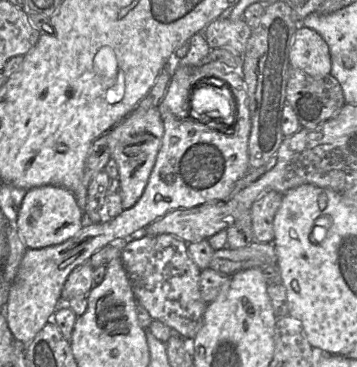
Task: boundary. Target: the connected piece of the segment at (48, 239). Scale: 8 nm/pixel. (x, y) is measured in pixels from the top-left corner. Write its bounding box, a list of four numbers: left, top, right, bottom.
[16,185,85,249]

